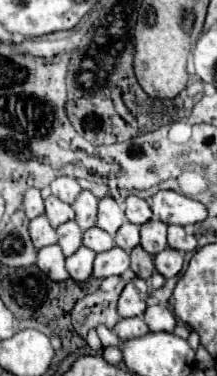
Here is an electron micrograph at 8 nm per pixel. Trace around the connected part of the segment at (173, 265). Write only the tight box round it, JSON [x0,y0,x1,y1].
[155,248,183,278]

